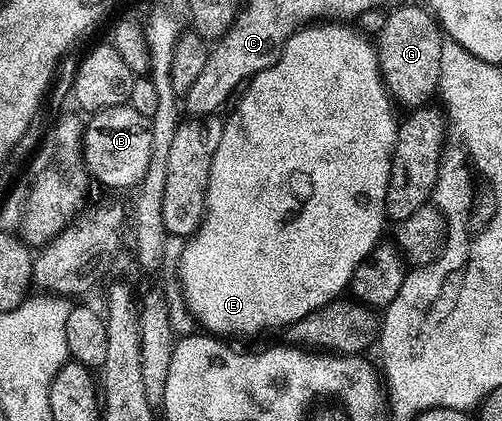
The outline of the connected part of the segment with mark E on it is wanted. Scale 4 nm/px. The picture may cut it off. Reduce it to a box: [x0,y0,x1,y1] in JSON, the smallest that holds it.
[177,23,399,337]

